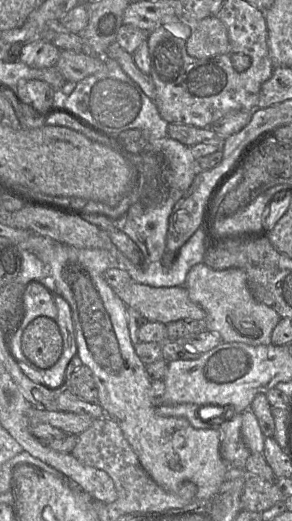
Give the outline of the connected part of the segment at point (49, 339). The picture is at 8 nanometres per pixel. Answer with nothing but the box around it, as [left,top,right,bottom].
[21,316,63,369]

